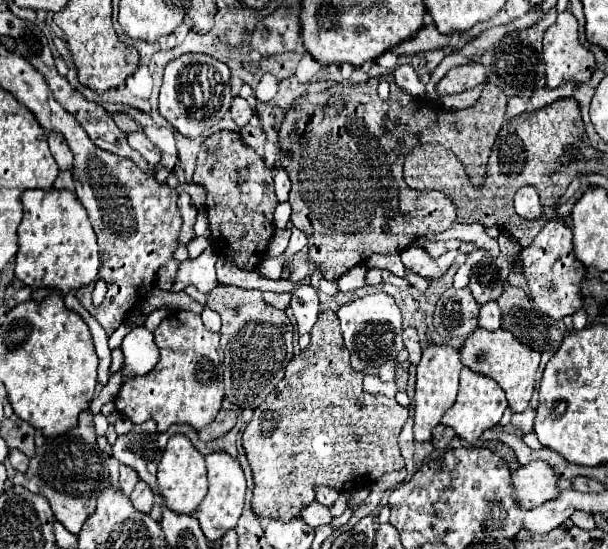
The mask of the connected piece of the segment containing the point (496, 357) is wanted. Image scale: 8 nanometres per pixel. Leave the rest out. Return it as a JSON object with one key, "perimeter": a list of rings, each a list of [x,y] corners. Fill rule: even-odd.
{"perimeter":[[[479,327],[473,335],[467,337],[467,341],[461,349],[463,365],[477,371],[477,373],[481,373],[481,375],[487,375],[487,377],[495,379],[499,383],[499,387],[505,391],[507,401],[509,401],[509,409],[513,413],[523,413],[531,403],[539,359],[541,359],[541,355],[537,351],[533,351],[527,345],[519,343],[505,329],[485,331],[485,329]]]}

